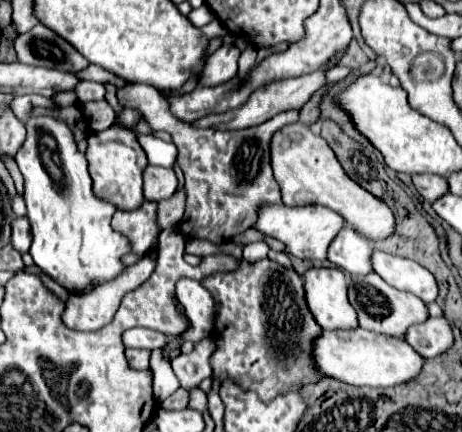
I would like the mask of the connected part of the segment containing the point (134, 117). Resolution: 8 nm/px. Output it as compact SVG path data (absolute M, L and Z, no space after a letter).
M125 109L125 111L119 115L119 119L117 119L117 121L119 121L119 123L123 123L125 127L133 129L133 127L135 127L135 123L139 121L139 117L141 117L141 115L139 115L135 109Z

